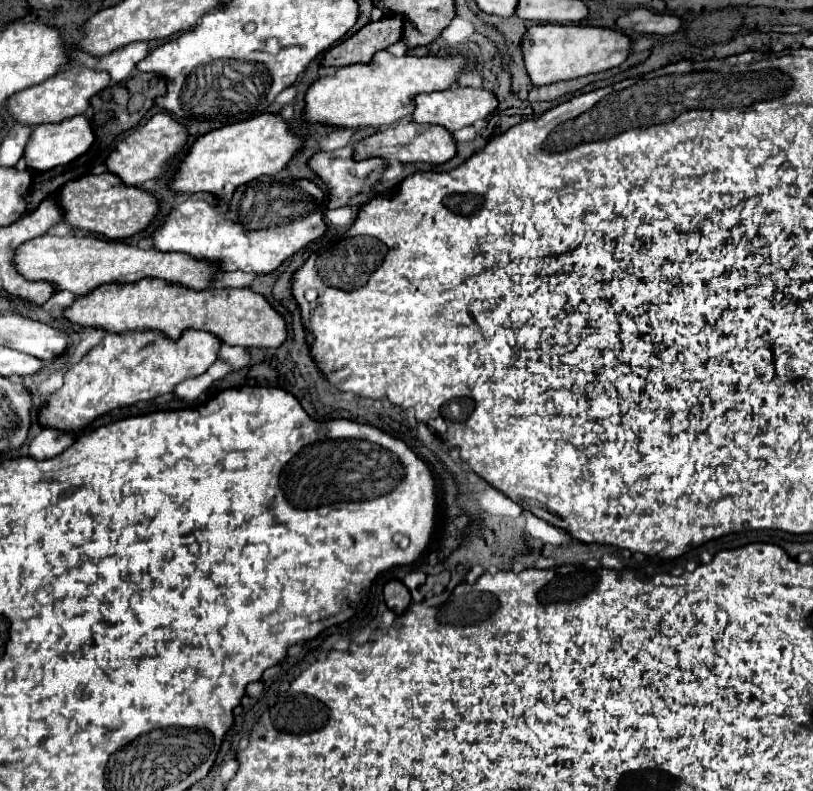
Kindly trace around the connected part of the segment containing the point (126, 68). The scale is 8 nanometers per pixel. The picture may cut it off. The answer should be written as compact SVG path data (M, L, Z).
M132 43L122 47L106 57L100 57L96 63L96 71L106 71L112 79L112 85L124 81L132 75L136 65L148 55L148 43Z

